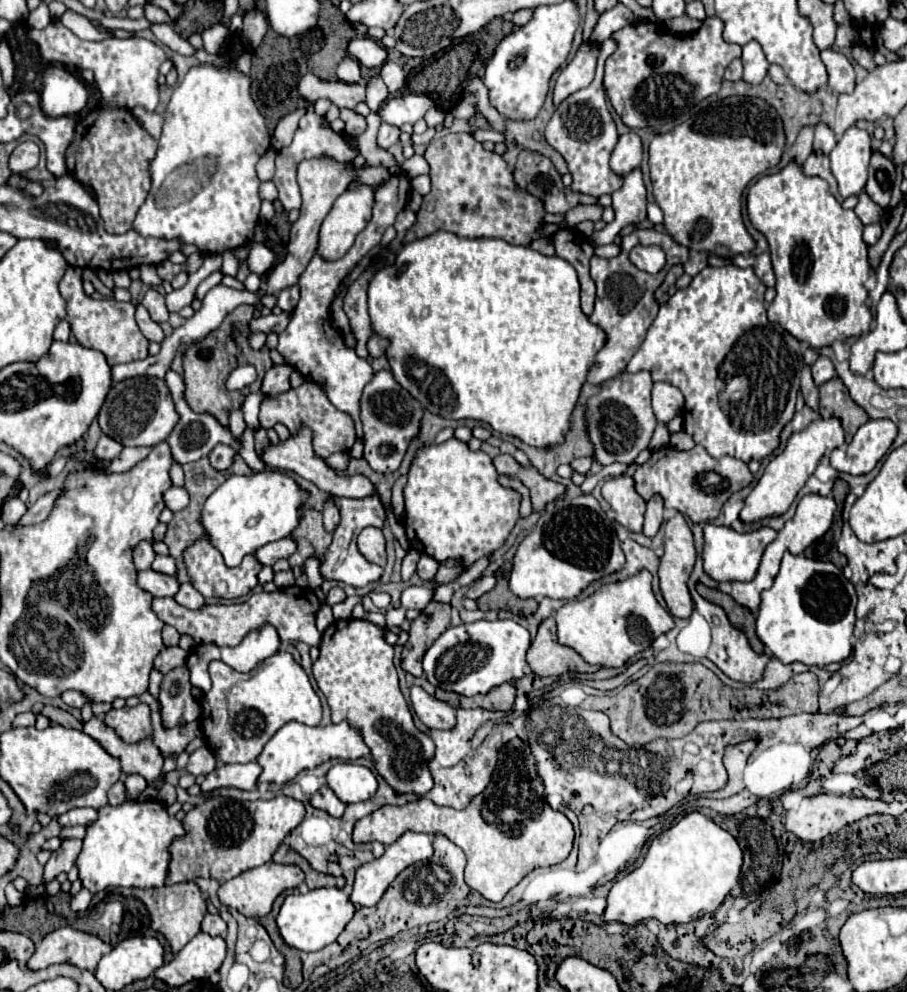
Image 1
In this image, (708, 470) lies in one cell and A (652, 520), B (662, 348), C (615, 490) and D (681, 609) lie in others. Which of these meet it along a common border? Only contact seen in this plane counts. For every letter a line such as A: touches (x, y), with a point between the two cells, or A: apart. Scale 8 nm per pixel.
A: touches (661, 498)
B: touches (721, 456)
C: touches (636, 490)
D: touches (680, 512)

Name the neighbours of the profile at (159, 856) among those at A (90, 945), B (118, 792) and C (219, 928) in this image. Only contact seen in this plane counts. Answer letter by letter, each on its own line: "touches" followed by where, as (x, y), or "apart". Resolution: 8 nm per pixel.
A: apart
B: touches (118, 804)
C: apart

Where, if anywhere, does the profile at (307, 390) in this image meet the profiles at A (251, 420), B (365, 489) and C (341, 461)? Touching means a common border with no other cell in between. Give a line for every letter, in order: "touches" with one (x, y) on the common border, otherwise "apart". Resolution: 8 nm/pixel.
A: touches (258, 413)
B: touches (311, 441)
C: touches (336, 452)

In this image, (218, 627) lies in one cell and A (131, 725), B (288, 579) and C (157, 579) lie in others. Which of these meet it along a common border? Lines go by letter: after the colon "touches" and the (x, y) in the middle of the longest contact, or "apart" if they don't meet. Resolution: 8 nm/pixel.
A: apart
B: touches (286, 587)
C: touches (163, 597)

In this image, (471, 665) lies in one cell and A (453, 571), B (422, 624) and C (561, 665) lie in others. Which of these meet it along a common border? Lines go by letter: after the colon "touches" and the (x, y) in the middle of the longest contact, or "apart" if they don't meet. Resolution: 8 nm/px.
A: apart
B: touches (429, 647)
C: touches (526, 654)

